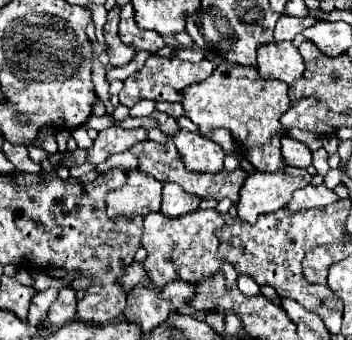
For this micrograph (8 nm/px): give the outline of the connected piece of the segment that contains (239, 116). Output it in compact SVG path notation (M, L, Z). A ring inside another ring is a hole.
M221 65L213 71L213 75L209 79L185 89L183 109L185 109L185 115L199 127L199 133L207 135L215 127L225 127L231 131L231 135L235 135L235 139L239 139L243 143L243 147L253 147L253 145L263 145L275 133L279 133L279 135L285 133L285 127L279 123L279 117L291 107L291 99L287 95L287 89L289 89L289 85L283 81L277 81L273 77L267 77L267 79L261 77L255 67Z

